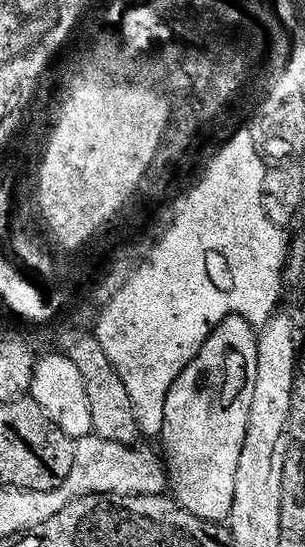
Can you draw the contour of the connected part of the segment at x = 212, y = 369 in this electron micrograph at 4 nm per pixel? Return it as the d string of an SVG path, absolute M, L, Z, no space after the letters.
M240 315L229 317L214 328L204 347L194 356L189 367L178 376L166 396L160 444L164 454L168 489L173 500L182 508L205 521L226 523L232 511L236 469L240 464L240 453L244 450L249 412L256 388L257 347L258 333L255 326Z

